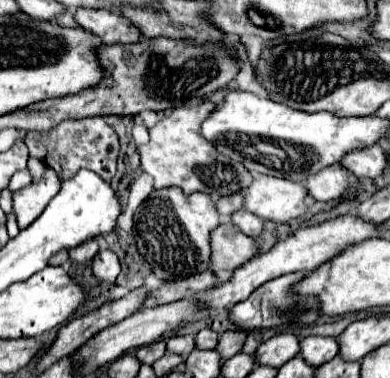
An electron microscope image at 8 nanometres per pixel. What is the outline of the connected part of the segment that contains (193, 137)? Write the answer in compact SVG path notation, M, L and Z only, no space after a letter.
M201 103L197 107L177 107L171 113L163 115L155 127L149 129L149 143L141 145L137 151L141 155L141 169L153 177L153 187L181 187L185 193L203 191L207 195L217 191L217 197L239 193L245 189L253 175L245 171L237 161L229 161L217 149L205 141L199 133L201 123L215 109L215 103Z

